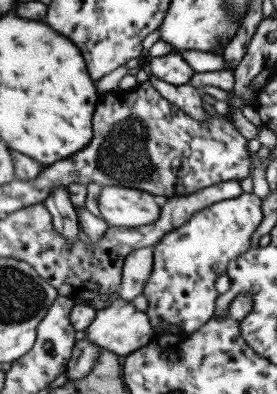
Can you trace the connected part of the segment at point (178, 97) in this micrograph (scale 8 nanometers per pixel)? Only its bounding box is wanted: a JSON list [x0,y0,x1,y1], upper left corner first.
[149,75,209,123]

